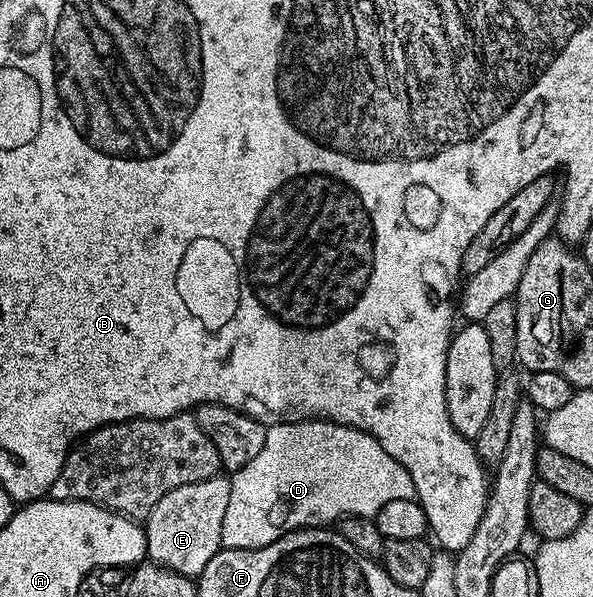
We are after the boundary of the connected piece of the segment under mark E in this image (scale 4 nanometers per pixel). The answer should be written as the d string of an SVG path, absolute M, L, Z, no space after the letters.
M217 474L209 480L178 486L178 490L170 490L170 494L162 497L143 525L148 543L147 559L161 568L199 578L202 570L206 570L206 562L222 547L222 518L226 518L231 485L227 475Z

